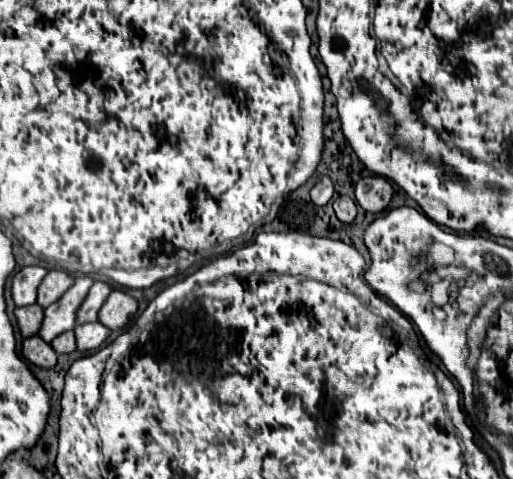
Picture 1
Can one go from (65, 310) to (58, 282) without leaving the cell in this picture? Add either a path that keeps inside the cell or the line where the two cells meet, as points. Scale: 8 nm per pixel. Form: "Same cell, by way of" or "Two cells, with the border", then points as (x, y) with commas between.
Two cells, with the border (44, 308), (49, 307), (52, 303), (54, 303), (54, 301), (57, 301), (60, 297), (62, 297), (62, 295), (72, 286), (73, 278)

